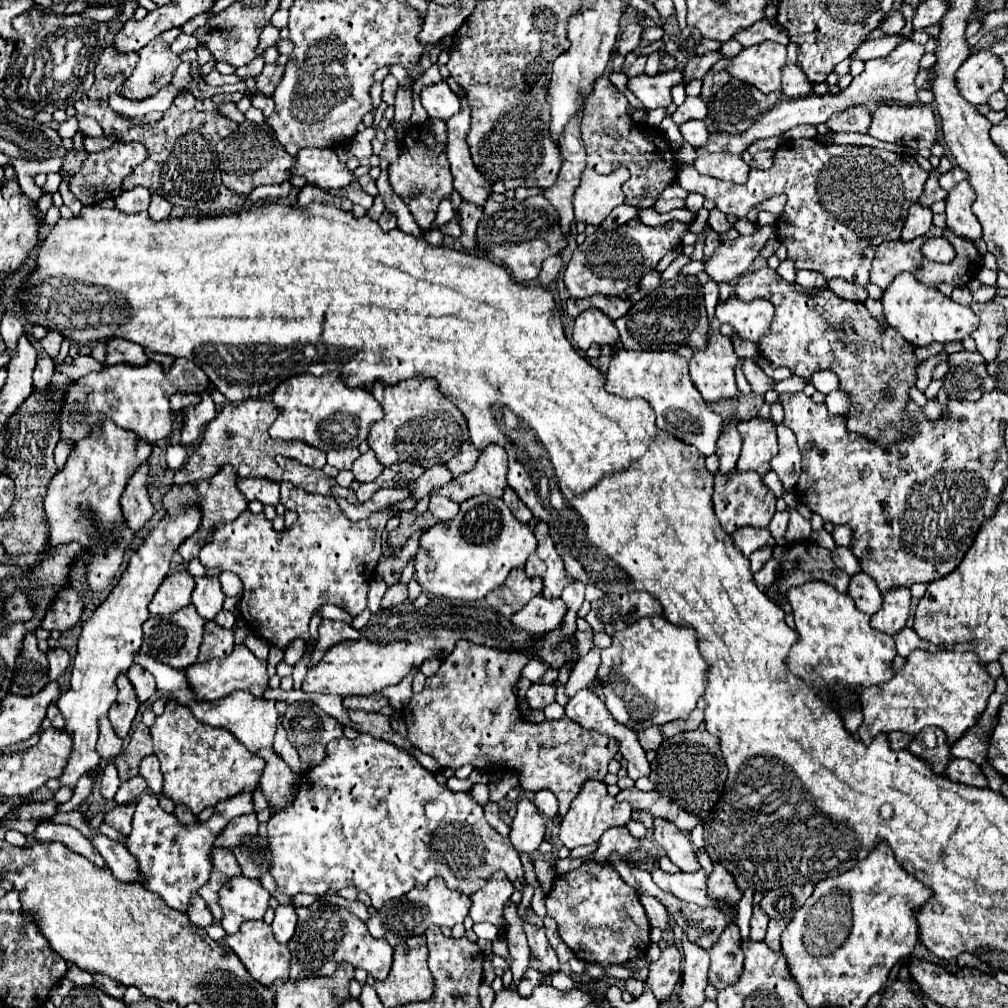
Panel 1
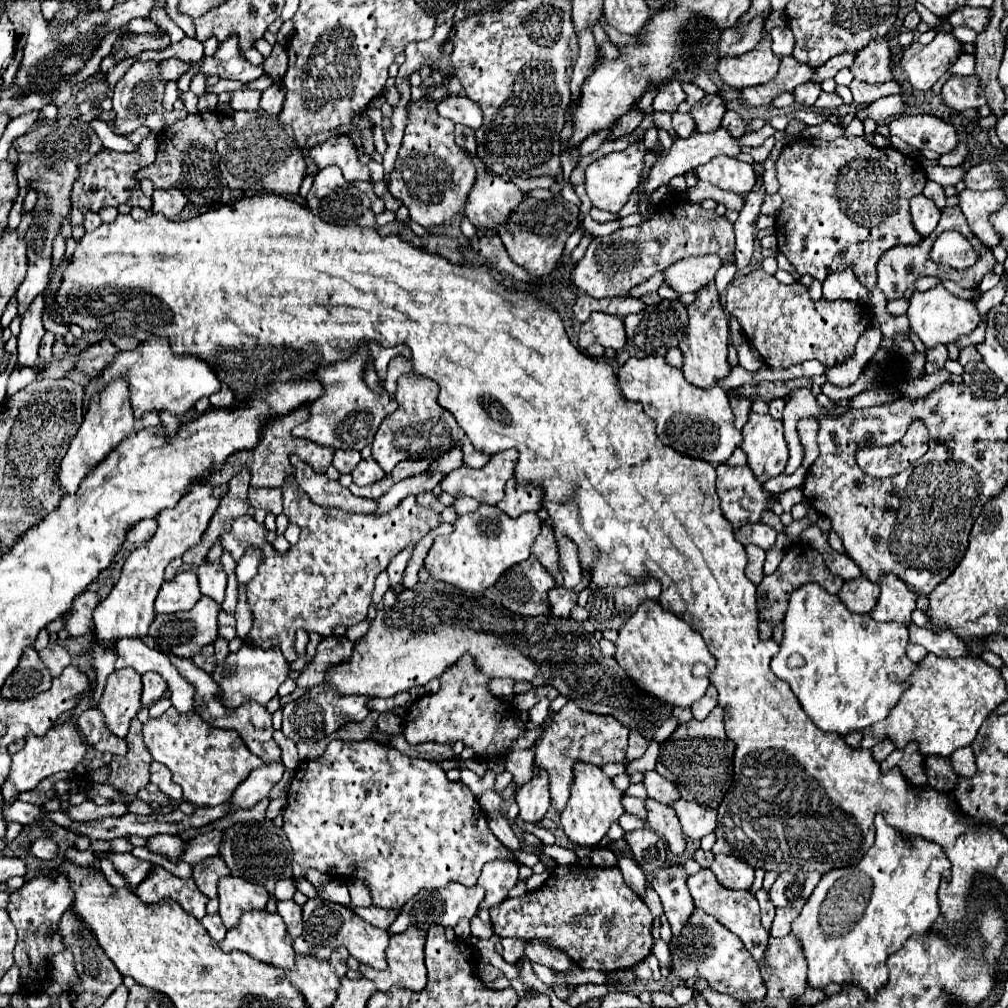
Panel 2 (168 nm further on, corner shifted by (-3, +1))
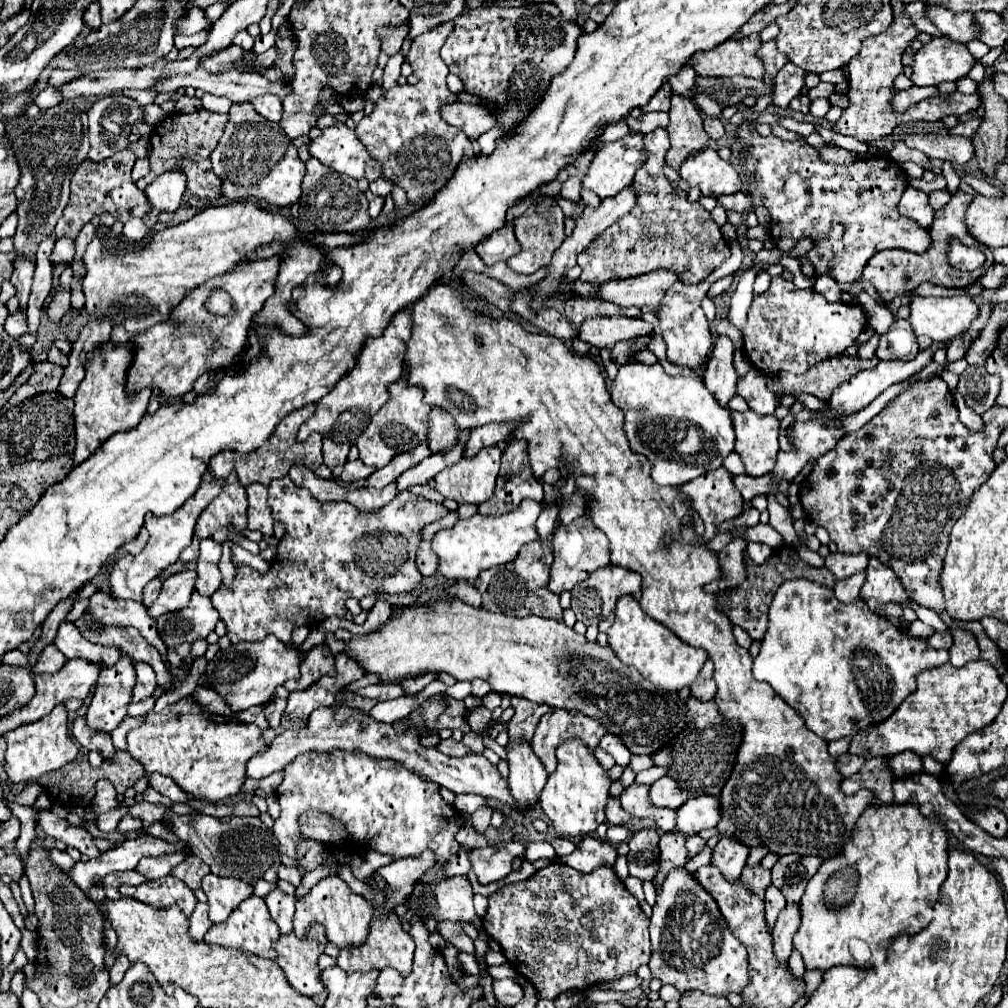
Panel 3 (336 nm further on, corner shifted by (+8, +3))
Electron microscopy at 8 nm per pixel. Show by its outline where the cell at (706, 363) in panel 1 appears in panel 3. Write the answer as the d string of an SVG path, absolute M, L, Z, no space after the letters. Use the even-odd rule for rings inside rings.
M739 242L733 243L730 247L731 255L722 265L716 268L712 275L708 275L708 279L704 279L704 283L698 285L686 285L686 283L674 283L668 293L662 299L662 307L658 313L660 319L660 329L662 329L662 337L666 341L666 355L668 361L680 367L690 367L690 369L700 369L706 367L710 349L712 349L712 331L710 331L710 323L706 319L706 315L700 309L700 301L706 295L706 291L710 289L710 285L716 282L716 279L722 278L722 275L730 275L737 272L742 265L743 251Z

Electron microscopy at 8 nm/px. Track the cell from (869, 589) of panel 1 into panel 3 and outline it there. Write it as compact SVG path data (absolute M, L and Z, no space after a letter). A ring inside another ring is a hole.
M856 573L848 579L842 579L842 581L836 581L836 587L834 587L834 593L836 593L836 599L840 599L842 603L854 603L858 599L858 593L860 593L860 587L866 579L866 573Z

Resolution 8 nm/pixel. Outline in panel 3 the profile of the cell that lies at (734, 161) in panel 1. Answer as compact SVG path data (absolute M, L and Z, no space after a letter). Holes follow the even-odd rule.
M706 147L696 157L686 159L678 173L690 187L698 187L702 195L720 197L742 189L740 173L712 147Z

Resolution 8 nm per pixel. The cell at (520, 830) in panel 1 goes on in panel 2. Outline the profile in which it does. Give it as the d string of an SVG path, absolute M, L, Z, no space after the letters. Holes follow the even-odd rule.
M539 771L525 785L517 787L515 801L519 805L519 817L527 823L539 823L549 811L549 777Z

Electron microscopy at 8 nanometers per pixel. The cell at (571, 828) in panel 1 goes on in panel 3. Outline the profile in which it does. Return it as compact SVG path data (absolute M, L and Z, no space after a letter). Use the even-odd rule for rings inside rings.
M566 741L556 751L558 767L548 777L538 802L552 821L552 827L560 837L566 839L580 839L596 831L600 823L606 821L606 801L610 797L612 779L600 767L596 757L586 749L582 741Z

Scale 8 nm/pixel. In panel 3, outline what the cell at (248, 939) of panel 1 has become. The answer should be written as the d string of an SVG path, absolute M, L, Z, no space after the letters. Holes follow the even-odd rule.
M252 895L250 899L240 903L236 907L236 911L232 911L232 915L224 923L212 925L208 929L208 933L204 935L204 941L210 945L220 945L220 947L228 947L228 949L242 949L246 953L254 953L254 955L266 957L266 959L276 959L276 951L274 951L276 939L280 939L278 925L270 919L270 913L268 913L264 899L260 899L256 895Z

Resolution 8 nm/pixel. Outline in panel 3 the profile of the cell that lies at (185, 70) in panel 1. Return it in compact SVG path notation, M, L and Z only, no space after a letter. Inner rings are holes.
M149 104L148 106L144 107L144 114L145 114L145 122L154 129L158 123L161 123L166 115L160 108L160 106L155 104Z

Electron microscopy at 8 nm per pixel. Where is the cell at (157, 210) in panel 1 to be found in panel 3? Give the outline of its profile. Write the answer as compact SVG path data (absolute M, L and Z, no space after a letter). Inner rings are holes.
M178 171L162 173L144 189L148 203L152 207L152 211L144 217L144 223L148 225L148 229L152 229L158 223L160 213L178 209L184 189L186 189L186 177L180 175Z

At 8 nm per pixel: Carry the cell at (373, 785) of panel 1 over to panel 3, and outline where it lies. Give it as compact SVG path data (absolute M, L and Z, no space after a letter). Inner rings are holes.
M310 751L288 763L276 795L282 813L274 821L272 831L280 843L280 851L292 859L298 859L298 845L306 839L300 831L298 817L302 811L310 809L328 813L344 825L348 837L344 845L336 845L340 851L354 855L378 851L392 859L422 855L426 849L434 851L436 863L420 877L422 883L438 883L446 879L444 865L452 855L464 849L464 845L456 841L456 833L460 831L458 821L462 819L460 813L440 797L436 783L420 779L416 773L406 771L406 767L400 767L400 763L392 759L374 759L360 751Z

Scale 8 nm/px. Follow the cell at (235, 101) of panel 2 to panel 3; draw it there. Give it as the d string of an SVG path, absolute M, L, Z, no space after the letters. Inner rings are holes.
M196 69L194 73L180 73L170 75L162 83L158 83L152 91L166 93L166 91L178 91L180 87L196 87L204 93L212 93L218 97L228 97L232 103L250 101L256 95L262 93L274 93L280 99L284 99L290 91L288 83L278 81L270 83L260 73L240 73L240 71L226 71L224 75L212 75L204 69Z

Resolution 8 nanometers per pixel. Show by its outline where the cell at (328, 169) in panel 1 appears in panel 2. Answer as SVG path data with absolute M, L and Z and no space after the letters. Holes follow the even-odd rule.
M347 135L331 137L323 143L317 143L311 149L311 157L319 169L327 165L337 165L347 177L347 181L369 181L371 179L369 167L359 161L357 147L353 139L349 139Z

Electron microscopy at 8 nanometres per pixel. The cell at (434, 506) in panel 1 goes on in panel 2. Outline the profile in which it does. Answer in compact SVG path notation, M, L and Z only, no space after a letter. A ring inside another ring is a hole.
M459 497L459 499L455 501L453 507L455 507L461 515L465 515L465 513L473 513L473 511L477 511L477 509L481 507L481 503L475 501L475 499L469 499L469 497Z

